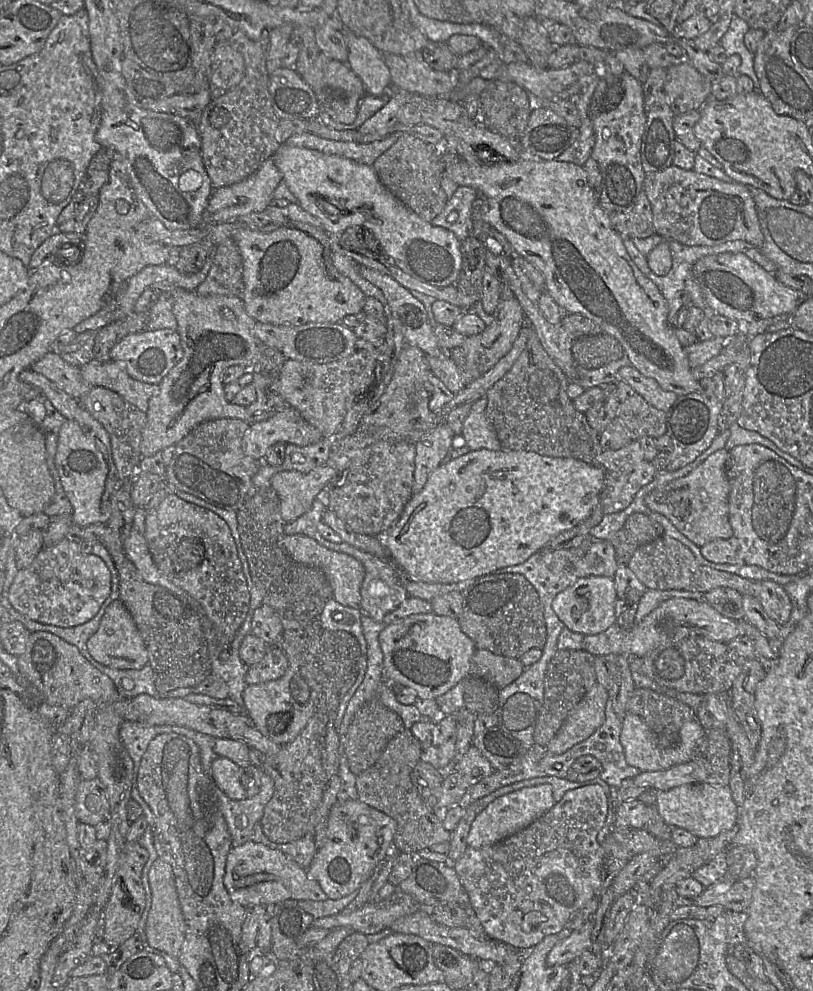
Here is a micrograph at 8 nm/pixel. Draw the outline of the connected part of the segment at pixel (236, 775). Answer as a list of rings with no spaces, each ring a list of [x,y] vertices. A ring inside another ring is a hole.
[[[219,756],[211,766],[211,777],[218,788],[232,800],[248,797],[247,788],[241,783],[243,768],[226,757]]]

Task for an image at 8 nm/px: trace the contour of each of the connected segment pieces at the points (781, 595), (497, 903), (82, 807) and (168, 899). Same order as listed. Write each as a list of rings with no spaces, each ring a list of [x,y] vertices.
[[[771,580],[760,581],[760,591],[756,599],[760,601],[768,616],[779,625],[788,622],[792,603],[783,586]]]
[[[589,785],[567,791],[549,811],[517,833],[482,848],[467,847],[451,866],[466,891],[484,934],[514,949],[535,947],[546,936],[566,929],[571,915],[602,892],[605,852],[597,840],[608,815],[603,788]]]
[[[98,777],[92,780],[80,779],[74,808],[78,821],[93,827],[110,818],[110,806],[105,787]]]
[[[158,858],[150,869],[149,882],[152,891],[152,906],[145,926],[147,941],[150,946],[178,958],[185,939],[186,928],[172,866],[162,858]]]

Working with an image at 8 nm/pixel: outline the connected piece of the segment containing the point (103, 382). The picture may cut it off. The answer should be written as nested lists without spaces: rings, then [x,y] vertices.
[[[92,361],[80,367],[83,380],[90,387],[103,387],[116,392],[130,404],[146,413],[149,400],[158,394],[158,384],[138,381],[126,372],[123,364],[115,361]]]

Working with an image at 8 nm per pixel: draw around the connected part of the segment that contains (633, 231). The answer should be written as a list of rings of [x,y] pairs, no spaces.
[[[644,190],[639,193],[628,220],[614,228],[624,238],[630,239],[643,239],[655,233],[651,204]]]

